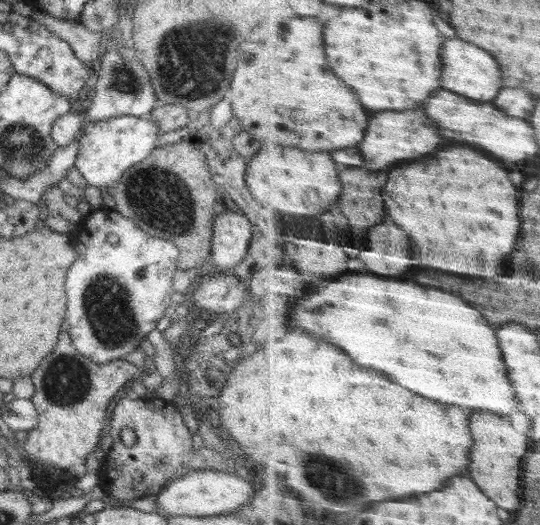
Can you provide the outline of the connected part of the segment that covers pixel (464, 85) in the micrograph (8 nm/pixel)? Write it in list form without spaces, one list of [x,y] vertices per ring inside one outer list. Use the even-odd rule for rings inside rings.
[[[463,39],[447,41],[447,49],[442,53],[442,60],[445,61],[445,77],[442,79],[442,87],[446,90],[460,93],[480,102],[492,102],[497,99],[501,89],[505,87],[503,71],[497,59],[489,51],[469,41],[463,41]]]

